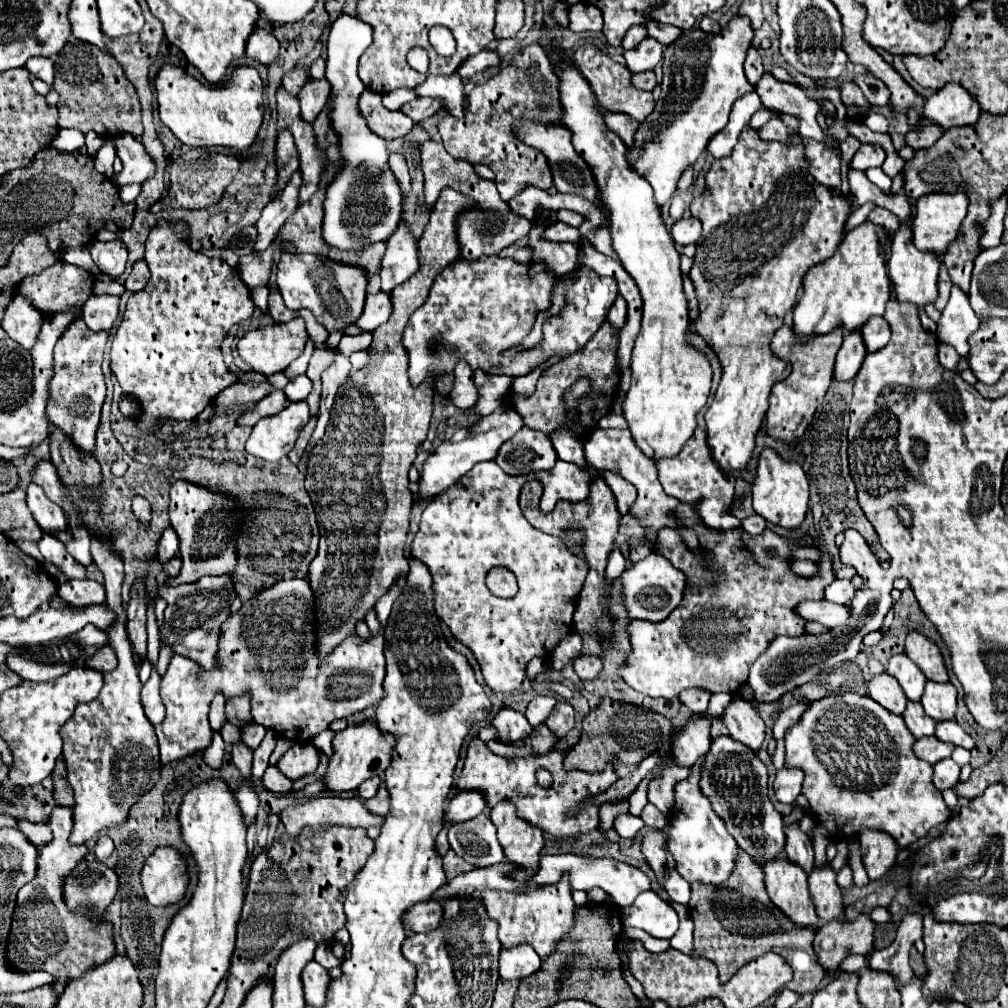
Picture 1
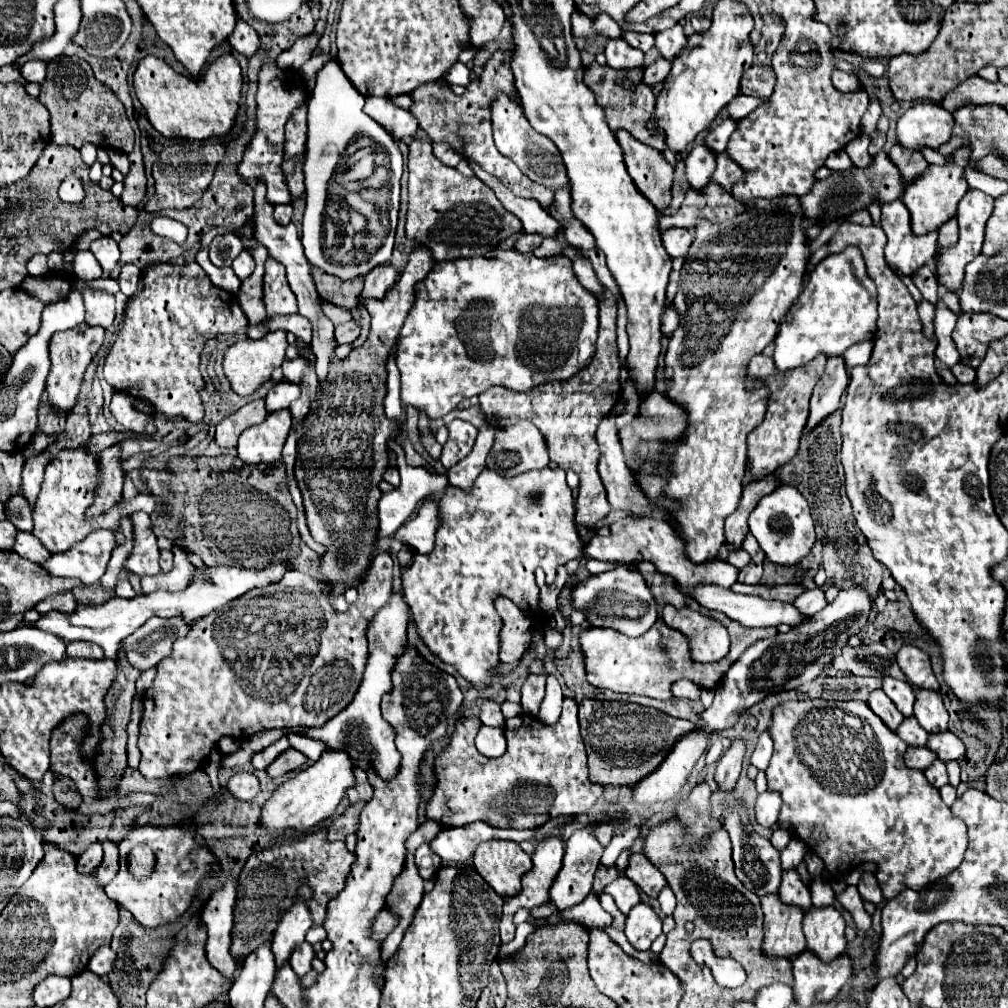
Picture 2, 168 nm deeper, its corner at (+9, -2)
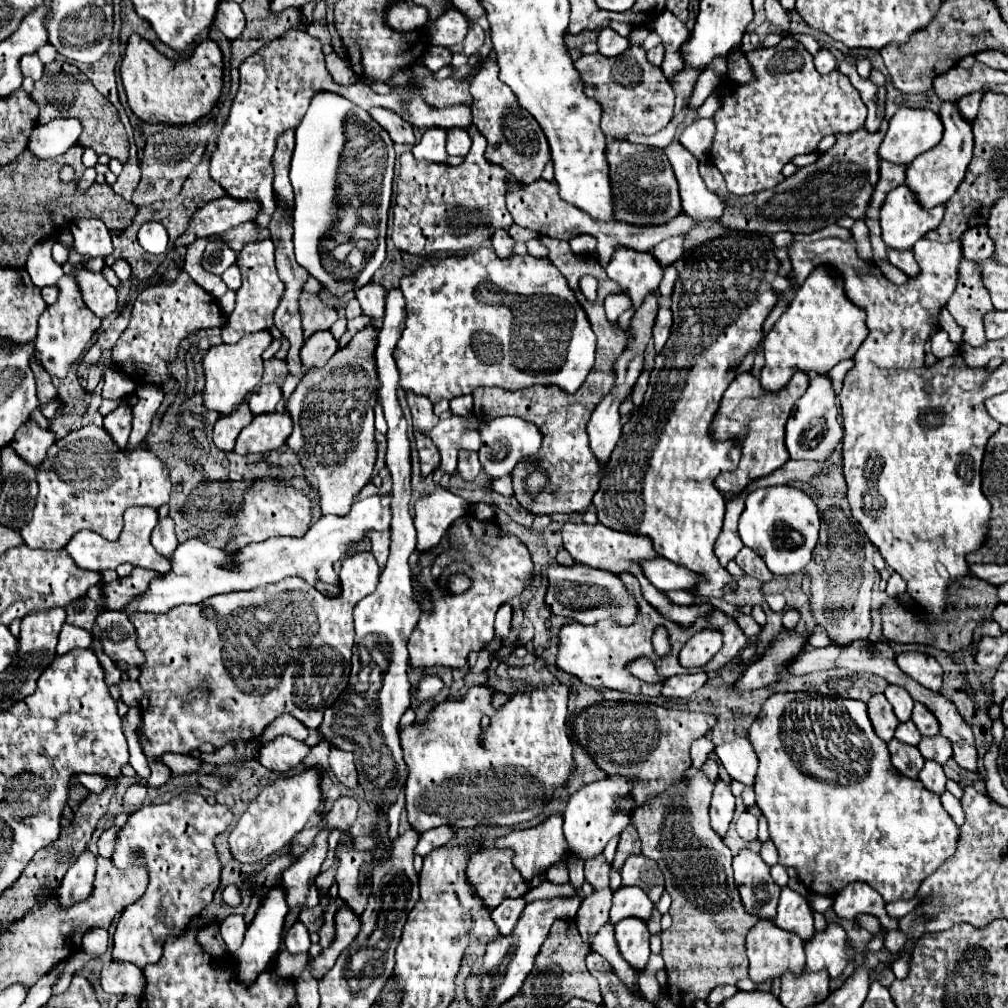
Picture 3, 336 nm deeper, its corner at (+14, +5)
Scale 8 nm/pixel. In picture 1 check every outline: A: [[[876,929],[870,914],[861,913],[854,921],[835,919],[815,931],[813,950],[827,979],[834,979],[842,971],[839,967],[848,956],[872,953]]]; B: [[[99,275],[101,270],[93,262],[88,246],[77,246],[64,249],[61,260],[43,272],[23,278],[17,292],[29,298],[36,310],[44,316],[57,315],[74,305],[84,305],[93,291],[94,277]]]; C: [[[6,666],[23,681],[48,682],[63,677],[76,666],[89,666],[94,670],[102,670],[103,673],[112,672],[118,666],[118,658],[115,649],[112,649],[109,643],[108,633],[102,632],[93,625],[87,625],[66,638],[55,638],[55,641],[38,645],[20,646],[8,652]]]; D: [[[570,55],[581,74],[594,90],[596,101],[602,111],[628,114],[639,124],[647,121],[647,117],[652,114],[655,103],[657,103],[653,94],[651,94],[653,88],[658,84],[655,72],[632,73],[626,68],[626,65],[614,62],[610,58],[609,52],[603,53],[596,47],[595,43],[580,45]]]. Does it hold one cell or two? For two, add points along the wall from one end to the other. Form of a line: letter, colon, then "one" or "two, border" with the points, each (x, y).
A: one
B: two, border (61, 260), (85, 269), (93, 277)
C: two, border (108, 643), (98, 648), (85, 661), (86, 665)
D: two, border (632, 73), (630, 78), (631, 84), (639, 89), (650, 91)

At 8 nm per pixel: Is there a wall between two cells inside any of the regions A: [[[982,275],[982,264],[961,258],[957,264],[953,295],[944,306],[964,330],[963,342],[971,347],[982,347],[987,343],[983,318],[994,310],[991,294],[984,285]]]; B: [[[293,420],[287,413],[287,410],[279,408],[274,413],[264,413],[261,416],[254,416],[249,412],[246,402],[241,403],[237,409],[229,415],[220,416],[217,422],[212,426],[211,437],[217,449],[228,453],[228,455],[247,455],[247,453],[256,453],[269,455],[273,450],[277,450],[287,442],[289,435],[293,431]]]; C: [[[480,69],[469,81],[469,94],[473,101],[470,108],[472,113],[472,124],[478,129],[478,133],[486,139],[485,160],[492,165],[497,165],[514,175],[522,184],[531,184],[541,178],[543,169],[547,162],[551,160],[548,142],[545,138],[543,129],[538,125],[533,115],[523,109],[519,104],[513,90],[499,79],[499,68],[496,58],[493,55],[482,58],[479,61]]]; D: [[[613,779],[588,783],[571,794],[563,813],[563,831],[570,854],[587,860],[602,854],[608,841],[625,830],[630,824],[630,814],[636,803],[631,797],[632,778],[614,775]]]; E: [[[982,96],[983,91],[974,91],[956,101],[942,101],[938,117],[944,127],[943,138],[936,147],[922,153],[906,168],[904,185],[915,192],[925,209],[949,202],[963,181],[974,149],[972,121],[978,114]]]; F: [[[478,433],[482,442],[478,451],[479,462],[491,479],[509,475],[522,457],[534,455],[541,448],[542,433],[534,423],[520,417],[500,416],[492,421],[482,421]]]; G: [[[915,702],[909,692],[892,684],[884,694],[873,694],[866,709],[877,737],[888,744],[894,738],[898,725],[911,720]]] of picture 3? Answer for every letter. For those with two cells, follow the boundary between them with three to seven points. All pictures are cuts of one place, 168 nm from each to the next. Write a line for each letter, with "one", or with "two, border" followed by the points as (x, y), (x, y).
A: one
B: two, border (254, 416), (236, 436), (232, 449), (233, 453)
C: one
D: two, border (629, 794), (620, 795), (615, 800), (614, 806), (629, 814)
E: two, border (956, 101), (960, 114), (971, 122)
F: one
G: two, border (884, 693), (893, 714), (900, 722)

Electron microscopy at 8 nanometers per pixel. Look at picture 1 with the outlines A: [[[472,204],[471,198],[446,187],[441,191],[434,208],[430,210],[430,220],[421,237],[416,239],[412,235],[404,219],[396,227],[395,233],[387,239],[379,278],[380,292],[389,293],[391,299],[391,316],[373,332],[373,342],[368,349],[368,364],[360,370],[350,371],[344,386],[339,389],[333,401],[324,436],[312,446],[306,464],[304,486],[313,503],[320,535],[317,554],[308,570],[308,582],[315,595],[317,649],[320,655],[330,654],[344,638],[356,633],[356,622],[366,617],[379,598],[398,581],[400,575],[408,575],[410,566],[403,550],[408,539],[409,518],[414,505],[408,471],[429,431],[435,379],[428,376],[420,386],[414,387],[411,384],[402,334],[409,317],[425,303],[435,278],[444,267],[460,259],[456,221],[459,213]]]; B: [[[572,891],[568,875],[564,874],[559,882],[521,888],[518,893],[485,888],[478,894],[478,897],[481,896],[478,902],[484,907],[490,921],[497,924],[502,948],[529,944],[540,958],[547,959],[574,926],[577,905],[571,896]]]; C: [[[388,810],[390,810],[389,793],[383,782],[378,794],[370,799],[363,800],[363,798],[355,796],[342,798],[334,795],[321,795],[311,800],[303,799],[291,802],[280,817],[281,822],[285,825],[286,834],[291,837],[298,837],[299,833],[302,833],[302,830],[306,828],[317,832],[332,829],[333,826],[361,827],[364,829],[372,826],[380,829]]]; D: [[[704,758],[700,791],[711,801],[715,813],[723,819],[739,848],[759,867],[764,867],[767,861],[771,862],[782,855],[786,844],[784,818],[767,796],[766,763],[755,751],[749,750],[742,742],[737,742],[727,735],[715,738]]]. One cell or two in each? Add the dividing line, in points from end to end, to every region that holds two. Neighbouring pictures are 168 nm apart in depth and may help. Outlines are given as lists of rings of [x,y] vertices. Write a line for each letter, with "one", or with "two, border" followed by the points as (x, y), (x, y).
A: two, border (418, 239), (418, 268), (389, 293)
B: one
C: two, border (364, 800), (363, 805), (371, 814), (383, 817)
D: one

